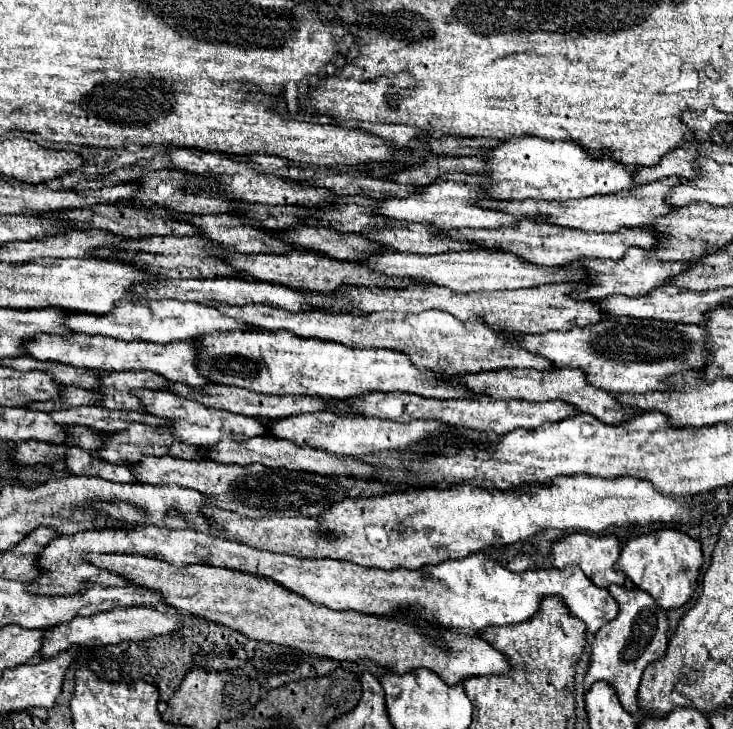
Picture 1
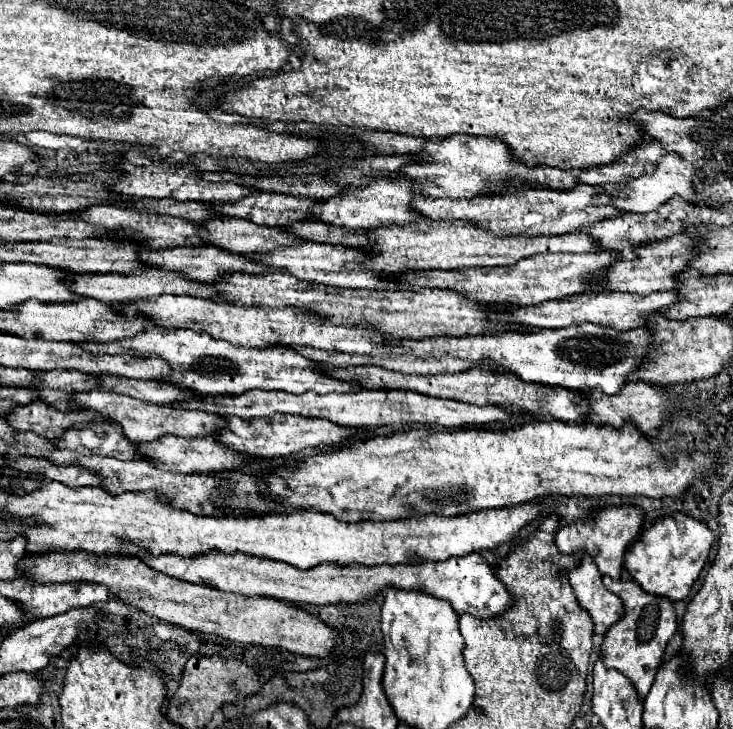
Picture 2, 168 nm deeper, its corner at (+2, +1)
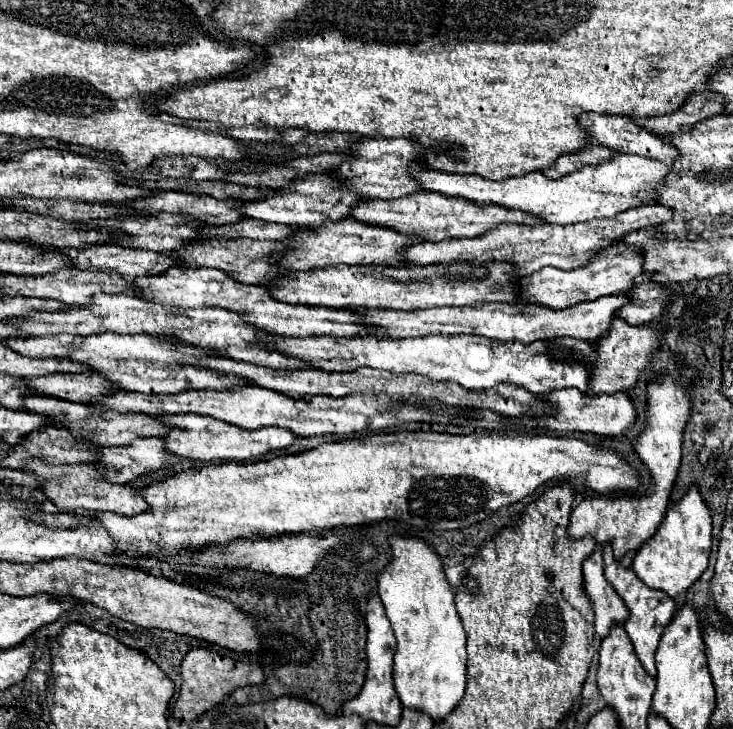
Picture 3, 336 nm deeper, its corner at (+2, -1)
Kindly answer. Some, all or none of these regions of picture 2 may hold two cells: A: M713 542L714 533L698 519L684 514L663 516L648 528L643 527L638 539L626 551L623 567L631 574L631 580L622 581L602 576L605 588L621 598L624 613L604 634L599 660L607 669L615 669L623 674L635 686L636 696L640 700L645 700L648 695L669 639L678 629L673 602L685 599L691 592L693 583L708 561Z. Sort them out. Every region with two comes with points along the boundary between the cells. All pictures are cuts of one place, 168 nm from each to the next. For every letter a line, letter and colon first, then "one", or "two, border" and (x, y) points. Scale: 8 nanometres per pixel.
A: two, border (631, 579), (646, 592), (664, 596), (672, 602)

